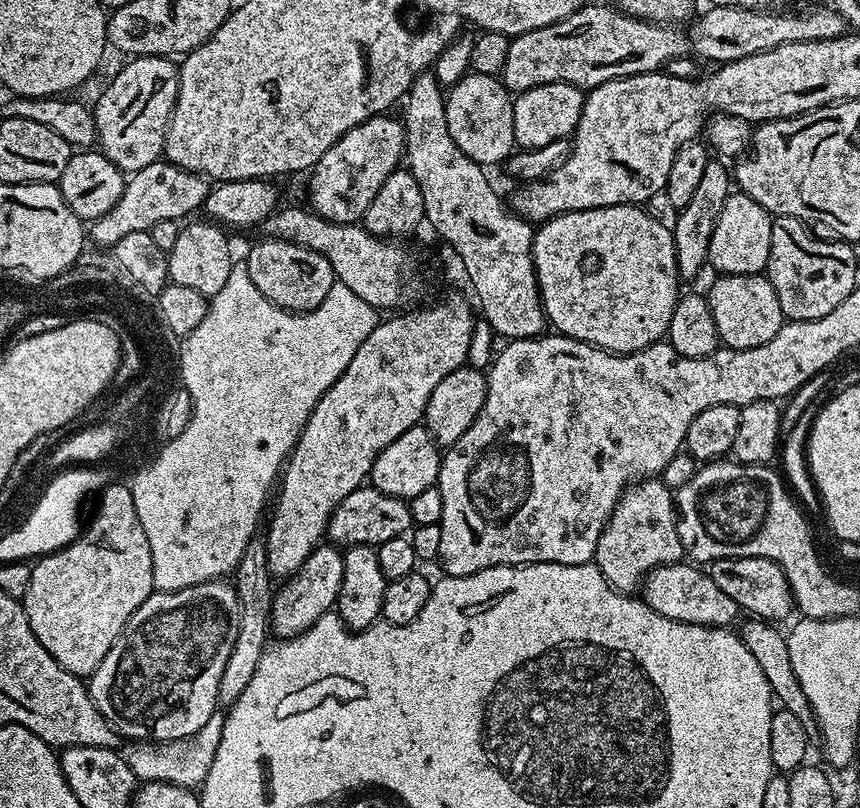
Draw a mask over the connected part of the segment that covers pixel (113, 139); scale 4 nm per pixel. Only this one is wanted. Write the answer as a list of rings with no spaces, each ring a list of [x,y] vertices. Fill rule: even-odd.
[[[138,56],[127,61],[128,65],[109,82],[104,93],[94,103],[96,117],[96,138],[99,151],[104,153],[114,166],[118,166],[125,174],[133,174],[159,161],[164,155],[164,139],[168,123],[174,110],[174,102],[178,98],[178,82],[180,69],[175,59],[167,56]]]

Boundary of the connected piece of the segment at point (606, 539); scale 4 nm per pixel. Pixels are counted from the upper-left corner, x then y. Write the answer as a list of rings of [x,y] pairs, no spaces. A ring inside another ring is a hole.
[[[645,478],[629,484],[624,489],[619,502],[614,506],[612,517],[606,522],[598,538],[594,557],[596,568],[602,570],[610,587],[625,594],[635,593],[643,585],[649,572],[653,572],[655,568],[663,564],[678,564],[685,559],[682,538],[678,538],[677,515],[673,489],[666,487],[663,479]]]

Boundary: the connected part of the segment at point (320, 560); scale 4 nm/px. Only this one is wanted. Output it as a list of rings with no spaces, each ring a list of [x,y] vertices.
[[[321,543],[302,562],[302,566],[292,576],[283,581],[284,584],[275,589],[272,597],[270,628],[280,638],[295,638],[305,632],[322,614],[333,611],[338,590],[342,586],[342,562],[344,553],[331,543]]]

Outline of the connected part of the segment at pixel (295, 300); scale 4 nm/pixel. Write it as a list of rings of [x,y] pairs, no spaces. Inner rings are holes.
[[[260,238],[260,241],[246,253],[250,282],[278,306],[288,312],[309,312],[314,310],[326,298],[330,286],[337,283],[330,262],[322,254],[306,246],[298,246],[289,240]]]

